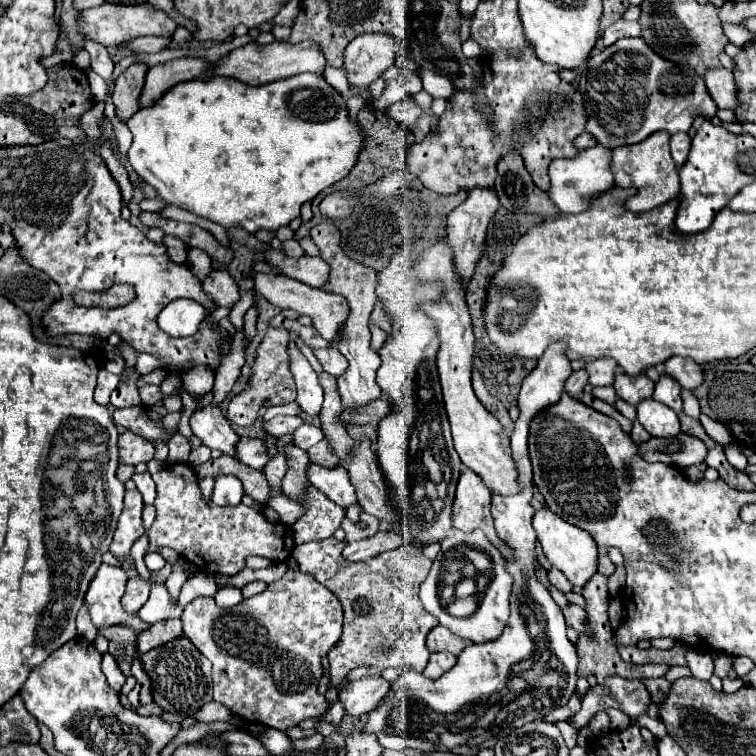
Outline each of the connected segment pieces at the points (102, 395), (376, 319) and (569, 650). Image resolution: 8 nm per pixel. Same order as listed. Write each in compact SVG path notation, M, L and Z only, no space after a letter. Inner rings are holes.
M100 369L100 373L98 373L98 385L96 385L96 391L94 391L94 401L100 403L100 405L108 405L110 393L118 387L118 383L120 383L118 375L112 375L106 369Z
M376 303L374 311L372 311L372 317L370 317L370 323L376 323L376 326L385 331L388 336L392 334L390 320L386 311L382 311L382 303Z
M548 347L546 355L538 359L534 371L524 379L520 395L518 395L520 417L512 433L512 455L518 463L522 493L510 495L510 497L492 495L492 517L494 517L496 533L514 551L514 561L506 563L506 571L514 577L514 585L510 593L510 619L504 627L504 633L500 639L492 643L468 645L460 653L458 663L450 669L450 673L444 673L440 679L428 679L416 671L402 673L392 683L390 695L382 699L382 705L378 705L368 715L368 723L362 727L362 731L374 733L378 737L378 743L384 749L398 749L398 735L404 739L406 747L422 749L422 751L446 749L450 753L476 755L480 749L492 749L496 745L498 735L500 737L510 735L510 733L504 733L504 729L510 729L508 725L510 709L506 711L506 703L502 699L500 703L492 703L492 701L498 695L504 697L500 691L508 687L512 667L522 661L528 661L532 653L540 647L540 639L546 639L548 647L552 649L554 657L562 663L562 669L566 673L566 686L561 690L561 696L567 696L568 699L576 690L578 657L576 657L574 645L566 637L564 615L560 607L554 603L550 591L536 577L536 569L540 563L536 557L536 531L532 527L532 515L534 515L534 509L530 507L532 465L528 459L530 421L538 411L542 411L550 403L556 403L560 399L564 391L564 383L570 377L570 373L572 373L572 367L570 367L570 359L566 359L566 347ZM536 631L546 633L546 635L536 637L534 635ZM480 719L484 719L484 729L476 725Z

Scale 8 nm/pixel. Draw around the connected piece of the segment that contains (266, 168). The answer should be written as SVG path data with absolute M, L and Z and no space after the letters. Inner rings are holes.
M300 73L282 81L274 81L268 85L258 85L258 87L250 87L244 85L236 79L192 79L186 83L178 83L176 87L172 87L168 93L162 95L162 99L156 101L154 107L148 107L144 111L134 113L128 121L126 121L128 129L134 135L132 147L128 149L128 161L134 167L134 171L148 183L152 185L158 195L168 201L170 205L176 205L180 209L192 211L200 217L206 217L226 229L230 227L242 227L248 233L256 233L258 229L268 229L268 231L278 231L284 225L290 225L292 219L300 217L300 209L306 201L314 199L320 191L324 191L326 187L342 181L344 177L348 177L348 173L352 171L352 167L356 165L356 159L360 155L360 151L366 147L364 143L364 131L358 127L358 123L350 121L348 115L348 107L346 107L346 99L344 95L340 95L334 87L330 87L324 77L314 75L314 73Z

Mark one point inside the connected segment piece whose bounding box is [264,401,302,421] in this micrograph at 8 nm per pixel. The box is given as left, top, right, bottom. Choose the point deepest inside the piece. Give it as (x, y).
(293, 409)

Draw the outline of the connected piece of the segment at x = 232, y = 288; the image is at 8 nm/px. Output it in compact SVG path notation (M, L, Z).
M214 267L210 271L210 275L202 281L202 287L206 291L206 295L210 299L214 299L214 303L218 307L232 307L238 299L240 299L240 293L238 293L238 285L236 281L232 279L232 275L228 273L228 269L218 269Z

